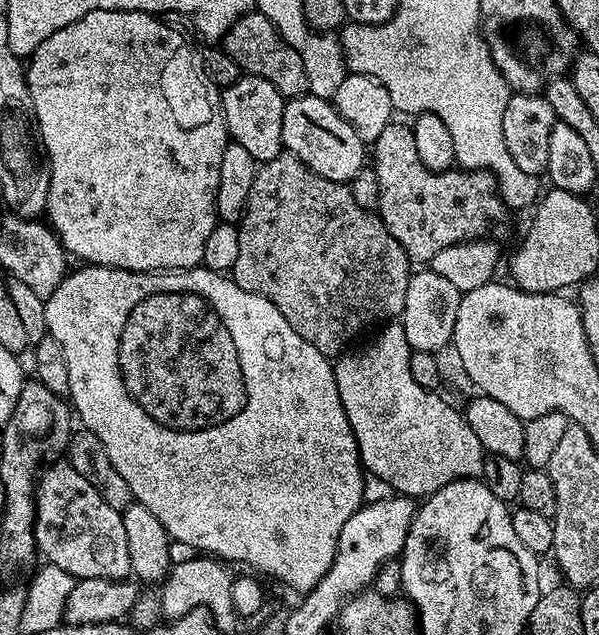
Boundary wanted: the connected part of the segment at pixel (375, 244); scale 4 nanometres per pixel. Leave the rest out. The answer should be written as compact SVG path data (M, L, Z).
M283 150L276 158L265 161L259 167L258 172L254 175L246 210L237 225L237 230L240 238L240 254L236 254L236 262L232 269L232 279L236 282L236 286L240 286L240 290L260 294L260 298L268 298L268 302L272 302L272 306L276 306L276 310L280 310L280 314L288 318L288 326L292 326L292 330L296 330L296 334L300 334L304 342L316 346L316 350L320 350L320 354L324 354L327 358L337 358L343 355L347 351L346 343L357 332L362 332L365 328L372 327L373 324L381 325L383 322L397 321L401 317L404 310L404 298L408 298L408 282L412 275L412 265L406 256L406 248L400 246L396 238L392 238L381 216L364 210L364 206L360 206L356 198L352 198L349 184L320 178L320 174L305 168L292 153Z

